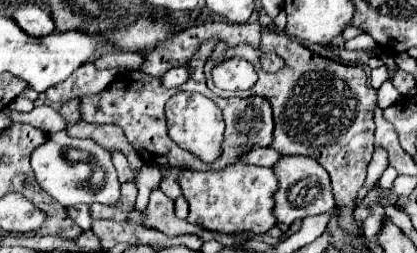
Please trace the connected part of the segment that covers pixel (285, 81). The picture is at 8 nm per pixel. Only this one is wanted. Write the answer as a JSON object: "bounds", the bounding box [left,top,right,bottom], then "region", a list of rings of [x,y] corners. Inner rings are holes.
{"bounds":[205,26,377,232],"region":[[[269,26],[261,28],[261,42],[257,48],[249,44],[237,44],[237,46],[229,46],[225,54],[233,54],[233,52],[255,66],[259,74],[257,84],[249,90],[236,92],[217,88],[211,70],[219,56],[213,53],[205,64],[207,86],[216,95],[224,98],[263,94],[271,102],[273,118],[275,118],[275,140],[271,148],[279,150],[283,156],[309,156],[309,158],[313,156],[331,176],[335,202],[347,204],[341,208],[341,214],[337,216],[341,228],[345,232],[357,232],[355,222],[351,218],[353,216],[351,204],[357,196],[357,190],[363,186],[365,168],[373,154],[373,134],[375,134],[373,110],[377,102],[377,90],[369,86],[365,70],[361,66],[345,66],[335,60],[311,54],[297,40],[279,34]],[[265,52],[275,52],[277,56],[281,56],[285,66],[275,74],[265,72],[259,62],[261,54]]]}

